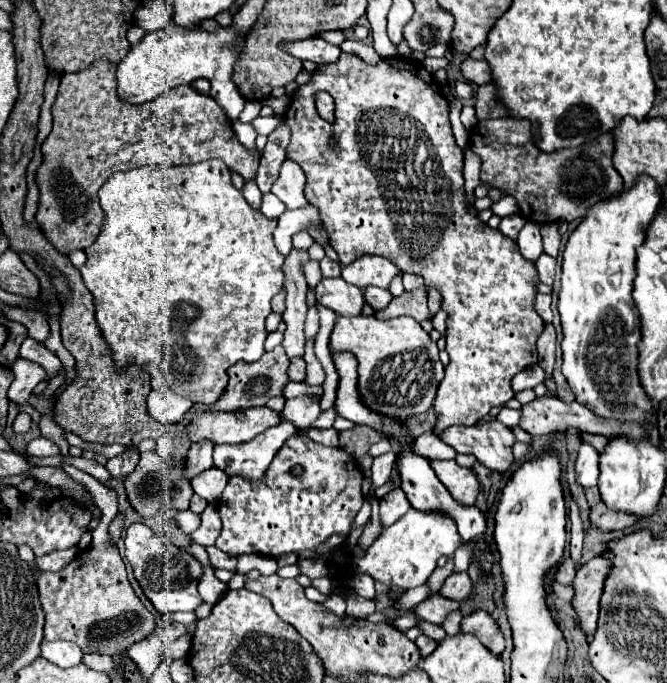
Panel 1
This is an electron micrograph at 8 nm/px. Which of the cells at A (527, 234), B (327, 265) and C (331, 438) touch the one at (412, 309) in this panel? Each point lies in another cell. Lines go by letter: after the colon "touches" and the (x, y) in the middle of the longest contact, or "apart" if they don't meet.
A: apart
B: apart
C: apart

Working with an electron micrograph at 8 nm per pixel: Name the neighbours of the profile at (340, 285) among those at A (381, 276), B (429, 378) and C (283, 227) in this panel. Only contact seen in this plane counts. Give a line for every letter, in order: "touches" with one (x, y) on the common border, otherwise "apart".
A: touches (350, 283)
B: touches (349, 316)
C: apart

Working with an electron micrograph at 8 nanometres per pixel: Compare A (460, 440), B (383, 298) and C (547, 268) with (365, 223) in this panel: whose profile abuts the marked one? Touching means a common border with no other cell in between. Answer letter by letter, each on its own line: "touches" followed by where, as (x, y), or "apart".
A: touches (458, 425)
B: apart
C: touches (536, 273)

